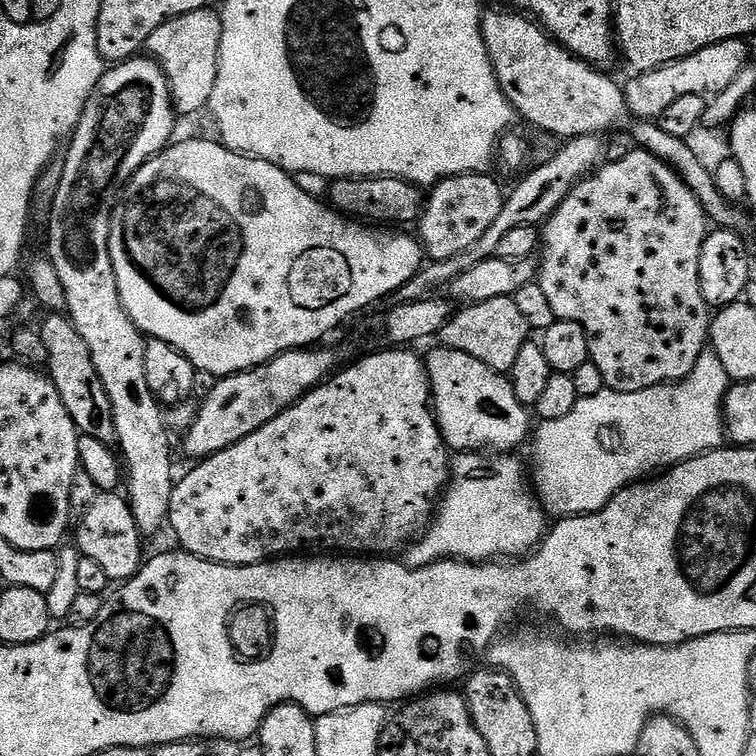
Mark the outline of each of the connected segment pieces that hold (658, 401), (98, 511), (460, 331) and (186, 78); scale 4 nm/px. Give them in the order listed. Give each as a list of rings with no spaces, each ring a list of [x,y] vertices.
[[[705,350],[692,373],[677,383],[659,384],[644,392],[615,392],[605,387],[593,396],[582,396],[566,418],[540,420],[531,441],[532,464],[536,467],[534,491],[545,513],[552,518],[567,518],[599,512],[623,488],[637,483],[645,474],[667,470],[683,460],[693,460],[703,452],[725,447],[724,396],[729,387],[730,381],[718,354]]]
[[[119,491],[99,492],[83,516],[79,517],[77,524],[80,525],[74,528],[75,547],[81,556],[91,558],[93,562],[98,562],[98,566],[102,566],[109,582],[123,582],[139,574],[140,565],[146,559],[145,537],[138,522],[134,522],[131,504]]]
[[[511,296],[490,298],[490,302],[470,304],[461,309],[442,326],[439,343],[450,350],[462,350],[462,354],[470,354],[470,358],[478,358],[478,362],[486,362],[490,370],[511,373],[522,346],[530,340],[528,323],[518,311],[515,299]]]
[[[199,8],[190,14],[170,17],[165,24],[158,26],[154,34],[150,34],[146,52],[159,64],[166,74],[168,84],[172,87],[172,106],[181,117],[192,116],[195,112],[204,112],[210,102],[210,94],[214,94],[214,82],[218,78],[218,58],[222,42],[222,22],[216,8]]]

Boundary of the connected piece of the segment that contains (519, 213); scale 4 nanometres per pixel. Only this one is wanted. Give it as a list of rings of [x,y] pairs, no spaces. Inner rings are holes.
[[[599,135],[576,136],[572,140],[564,140],[553,160],[538,165],[536,169],[533,167],[527,173],[529,176],[513,192],[507,193],[498,218],[494,218],[494,226],[490,226],[490,230],[486,230],[486,234],[482,234],[482,238],[478,238],[478,242],[473,248],[469,248],[467,252],[437,259],[421,268],[413,280],[401,286],[398,293],[399,299],[404,302],[425,299],[429,294],[435,293],[432,292],[435,288],[440,288],[443,284],[444,287],[451,285],[452,280],[458,278],[458,274],[470,270],[470,266],[474,266],[479,260],[493,259],[498,250],[498,242],[502,242],[503,236],[509,230],[514,230],[518,226],[543,225],[544,221],[555,212],[558,205],[572,192],[572,189],[605,159],[605,157],[603,158],[604,144],[600,140],[603,139]]]

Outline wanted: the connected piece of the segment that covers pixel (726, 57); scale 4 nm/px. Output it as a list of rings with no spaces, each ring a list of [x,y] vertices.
[[[747,39],[723,40],[717,44],[706,46],[698,50],[693,56],[676,60],[673,64],[663,64],[649,72],[635,73],[629,84],[623,85],[624,97],[628,103],[628,111],[636,120],[659,121],[660,115],[678,98],[687,96],[711,97],[713,94],[724,91],[726,86],[737,77],[738,72],[750,64],[748,58]]]

